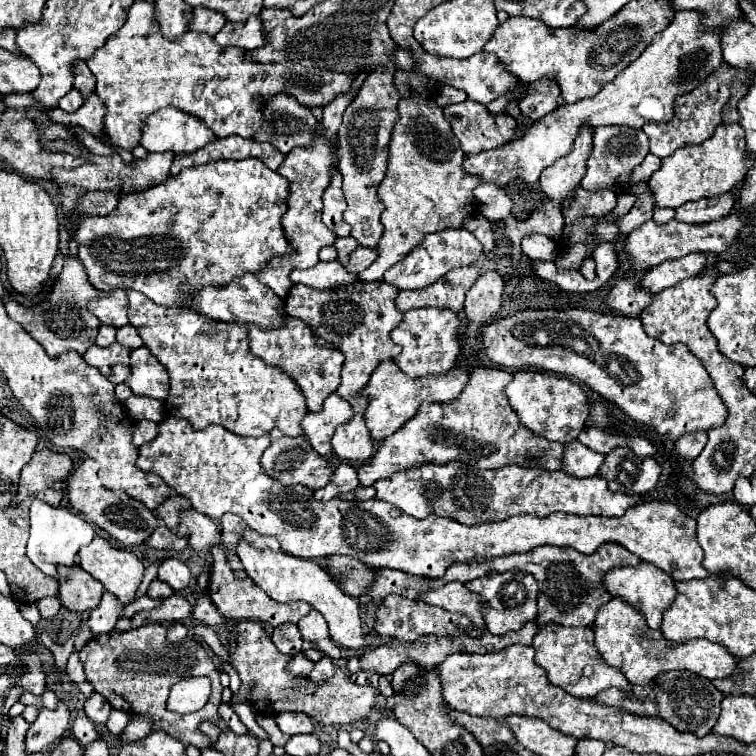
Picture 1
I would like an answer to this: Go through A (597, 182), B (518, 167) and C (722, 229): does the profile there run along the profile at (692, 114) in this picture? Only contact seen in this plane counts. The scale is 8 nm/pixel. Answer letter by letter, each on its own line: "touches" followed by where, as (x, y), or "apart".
A: touches (648, 139)
B: touches (681, 95)
C: apart

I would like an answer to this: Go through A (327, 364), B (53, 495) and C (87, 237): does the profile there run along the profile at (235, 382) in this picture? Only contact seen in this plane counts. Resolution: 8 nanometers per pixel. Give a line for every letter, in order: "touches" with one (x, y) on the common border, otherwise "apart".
A: touches (276, 367)
B: apart
C: touches (155, 301)

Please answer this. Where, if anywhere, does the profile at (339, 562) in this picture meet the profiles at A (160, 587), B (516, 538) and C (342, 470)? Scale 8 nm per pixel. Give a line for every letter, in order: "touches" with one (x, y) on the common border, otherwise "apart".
A: apart
B: touches (349, 556)
C: apart

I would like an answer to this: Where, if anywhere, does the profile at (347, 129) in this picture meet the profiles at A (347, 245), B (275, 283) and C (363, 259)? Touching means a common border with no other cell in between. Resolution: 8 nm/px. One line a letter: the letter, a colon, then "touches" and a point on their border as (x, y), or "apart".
A: touches (355, 239)
B: touches (338, 153)
C: touches (366, 246)

